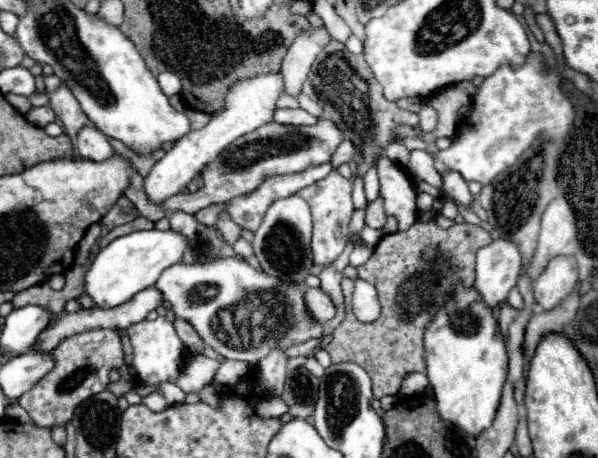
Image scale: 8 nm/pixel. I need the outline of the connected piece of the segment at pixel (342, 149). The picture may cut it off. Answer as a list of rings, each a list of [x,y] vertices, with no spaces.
[[[343,139],[343,143],[339,145],[339,149],[335,151],[335,155],[333,155],[331,163],[333,163],[335,167],[339,167],[341,163],[351,161],[355,155],[357,155],[357,147],[353,147],[353,143],[351,143],[349,139]]]

